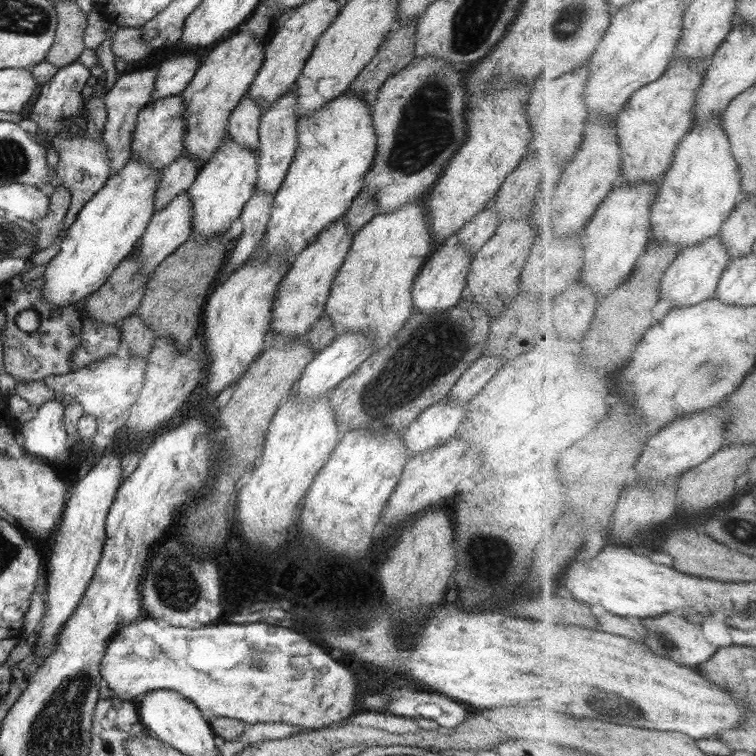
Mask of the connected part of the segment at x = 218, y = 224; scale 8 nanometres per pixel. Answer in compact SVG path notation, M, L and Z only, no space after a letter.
M226 136L222 146L199 169L196 180L186 190L193 202L193 229L190 239L224 236L250 200L258 180L259 150L247 149L234 137Z

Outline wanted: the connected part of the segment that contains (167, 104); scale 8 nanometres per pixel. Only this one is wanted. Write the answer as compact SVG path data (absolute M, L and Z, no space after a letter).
M177 94L148 103L136 117L136 127L131 136L131 156L150 163L155 169L162 170L172 164L185 152L183 141L186 134L185 104L183 96Z

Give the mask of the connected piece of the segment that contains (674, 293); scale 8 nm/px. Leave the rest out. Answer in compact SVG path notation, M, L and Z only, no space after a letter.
M720 236L709 238L696 246L686 247L665 274L664 300L668 300L672 308L676 308L700 304L716 297L721 288L722 277L725 276L732 260L733 254Z

